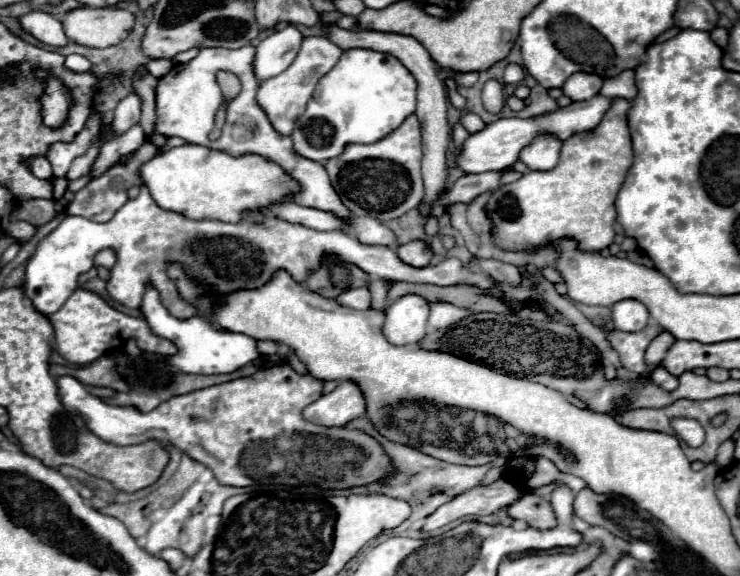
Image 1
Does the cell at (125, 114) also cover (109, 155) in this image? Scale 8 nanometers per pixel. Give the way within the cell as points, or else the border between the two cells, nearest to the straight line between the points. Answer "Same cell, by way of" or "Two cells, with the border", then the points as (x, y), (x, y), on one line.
Two cells, with the border (113, 136), (119, 137), (121, 134), (126, 133), (126, 131), (128, 131), (130, 127), (140, 124)

